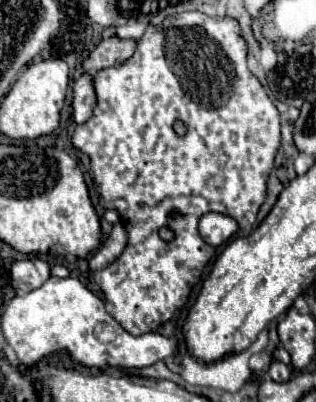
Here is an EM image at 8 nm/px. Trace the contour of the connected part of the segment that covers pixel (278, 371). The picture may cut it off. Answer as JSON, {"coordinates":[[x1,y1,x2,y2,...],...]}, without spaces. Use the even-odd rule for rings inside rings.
{"coordinates":[[272,362,268,374,270,374,270,378,274,382,286,382,292,376,292,370,286,364,282,364,282,362]]}

